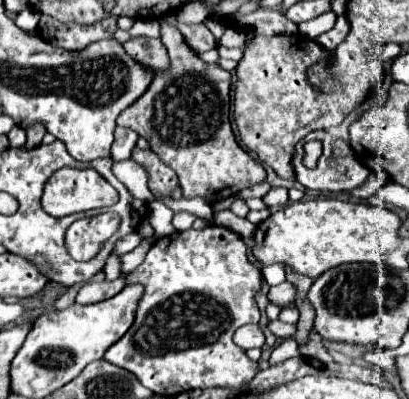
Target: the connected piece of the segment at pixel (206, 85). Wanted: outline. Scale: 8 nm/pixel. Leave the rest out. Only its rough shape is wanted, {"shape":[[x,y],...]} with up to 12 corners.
{"shape":[[166,21],[170,67],[118,117],[210,203],[264,181],[232,73]]}

